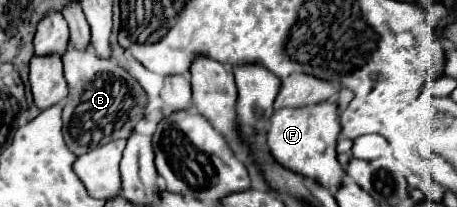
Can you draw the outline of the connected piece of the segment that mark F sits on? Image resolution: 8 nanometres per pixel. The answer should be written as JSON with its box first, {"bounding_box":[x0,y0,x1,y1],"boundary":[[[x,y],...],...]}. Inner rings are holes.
{"bounding_box":[267,102,347,190],"boundary":[[[321,102],[319,106],[307,106],[301,110],[277,110],[271,116],[271,128],[267,134],[267,146],[271,156],[287,170],[311,178],[327,190],[337,190],[343,186],[347,172],[341,168],[335,144],[341,124],[335,102]]]}

